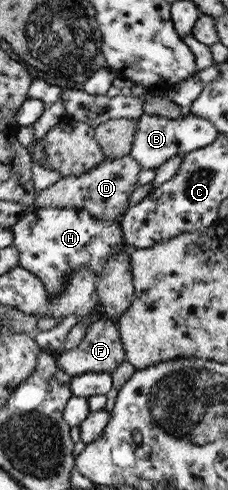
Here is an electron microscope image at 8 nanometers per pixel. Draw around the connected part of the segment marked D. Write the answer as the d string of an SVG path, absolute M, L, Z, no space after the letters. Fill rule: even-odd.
M129 155L117 158L104 157L93 168L77 176L69 175L58 179L43 190L36 191L34 209L55 208L55 209L82 209L89 213L89 217L102 220L119 220L126 212L127 201L131 193L140 188L137 184L140 164L134 161Z

